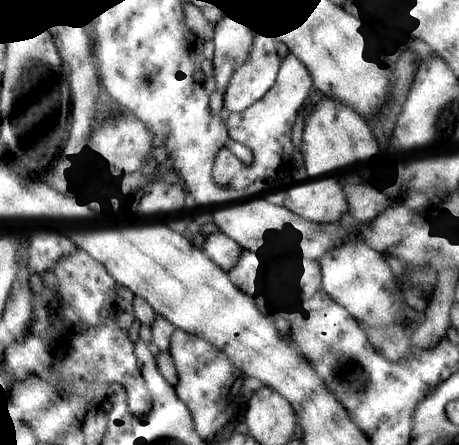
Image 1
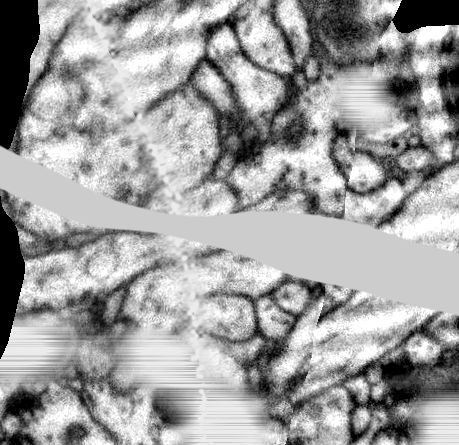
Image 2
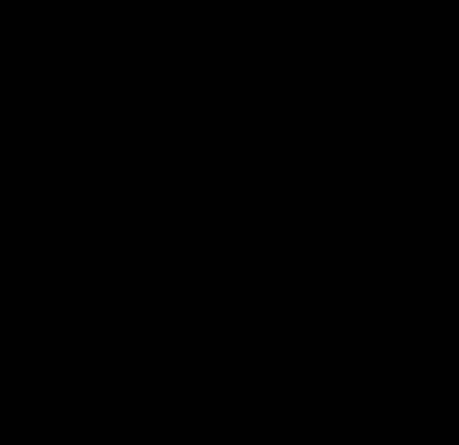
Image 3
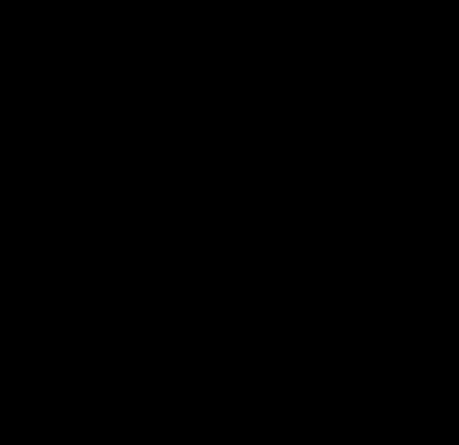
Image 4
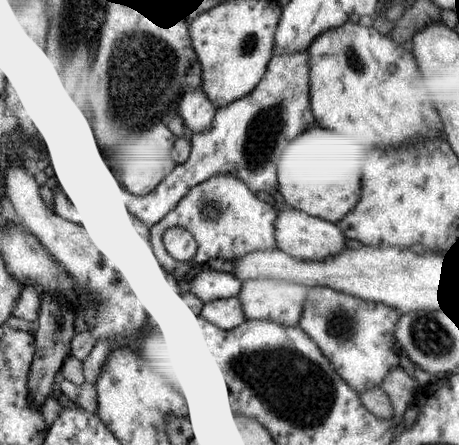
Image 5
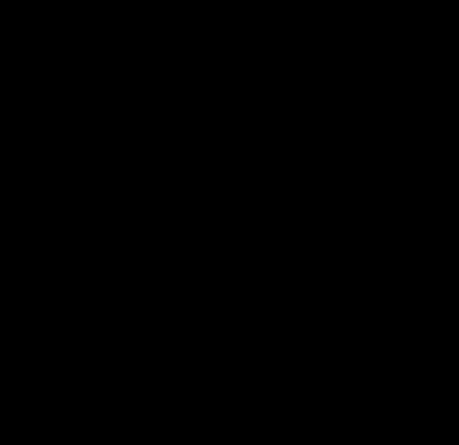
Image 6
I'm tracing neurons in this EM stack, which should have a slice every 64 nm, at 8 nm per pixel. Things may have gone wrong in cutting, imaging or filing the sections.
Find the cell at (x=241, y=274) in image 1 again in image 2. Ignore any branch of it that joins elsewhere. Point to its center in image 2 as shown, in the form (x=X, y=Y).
(x=271, y=323)

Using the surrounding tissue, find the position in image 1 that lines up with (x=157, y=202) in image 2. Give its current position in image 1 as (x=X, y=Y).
(x=367, y=203)

